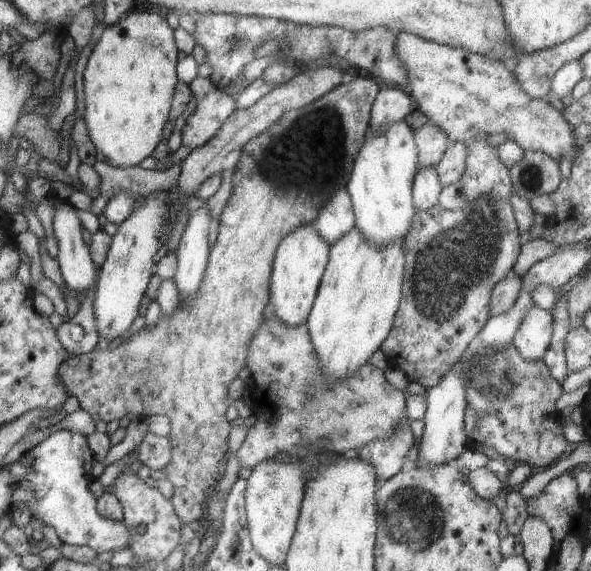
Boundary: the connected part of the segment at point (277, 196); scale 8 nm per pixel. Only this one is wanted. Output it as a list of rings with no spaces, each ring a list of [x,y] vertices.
[[[348,77],[336,88],[318,97],[315,101],[299,109],[284,113],[267,131],[250,139],[242,148],[239,161],[234,167],[234,173],[231,175],[232,192],[216,224],[216,228],[218,229],[217,240],[213,247],[210,248],[207,265],[194,300],[190,304],[183,304],[180,299],[179,305],[171,315],[161,314],[152,326],[145,326],[143,329],[130,335],[128,339],[120,340],[107,349],[100,350],[95,348],[93,351],[83,355],[67,355],[59,366],[59,381],[64,385],[65,391],[69,396],[74,395],[77,397],[80,408],[89,413],[93,421],[105,421],[105,423],[109,423],[113,420],[120,421],[122,414],[141,415],[141,413],[146,416],[153,414],[166,415],[170,419],[172,430],[167,438],[172,445],[172,456],[171,461],[164,467],[164,472],[166,479],[173,484],[174,494],[170,500],[182,521],[182,525],[187,525],[191,521],[200,520],[205,517],[205,503],[208,494],[217,485],[217,481],[221,476],[223,463],[228,451],[228,437],[232,428],[231,418],[229,417],[231,403],[228,399],[228,385],[235,378],[244,376],[246,353],[250,346],[251,338],[254,337],[254,333],[258,330],[266,307],[270,303],[270,275],[277,246],[290,231],[293,231],[300,225],[314,223],[314,219],[317,217],[319,210],[326,204],[326,201],[330,200],[339,188],[346,187],[351,168],[357,157],[357,152],[363,143],[367,130],[370,129],[370,111],[379,90],[379,81],[375,78]]]

